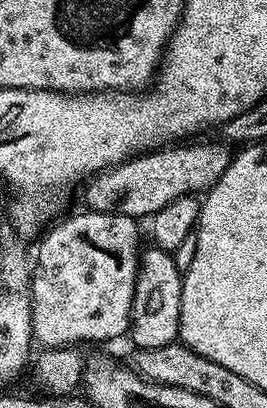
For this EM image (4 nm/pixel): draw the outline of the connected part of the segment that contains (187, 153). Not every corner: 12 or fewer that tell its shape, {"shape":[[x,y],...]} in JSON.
{"shape":[[220,144],[164,146],[83,181],[83,207],[151,218],[207,193]]}

